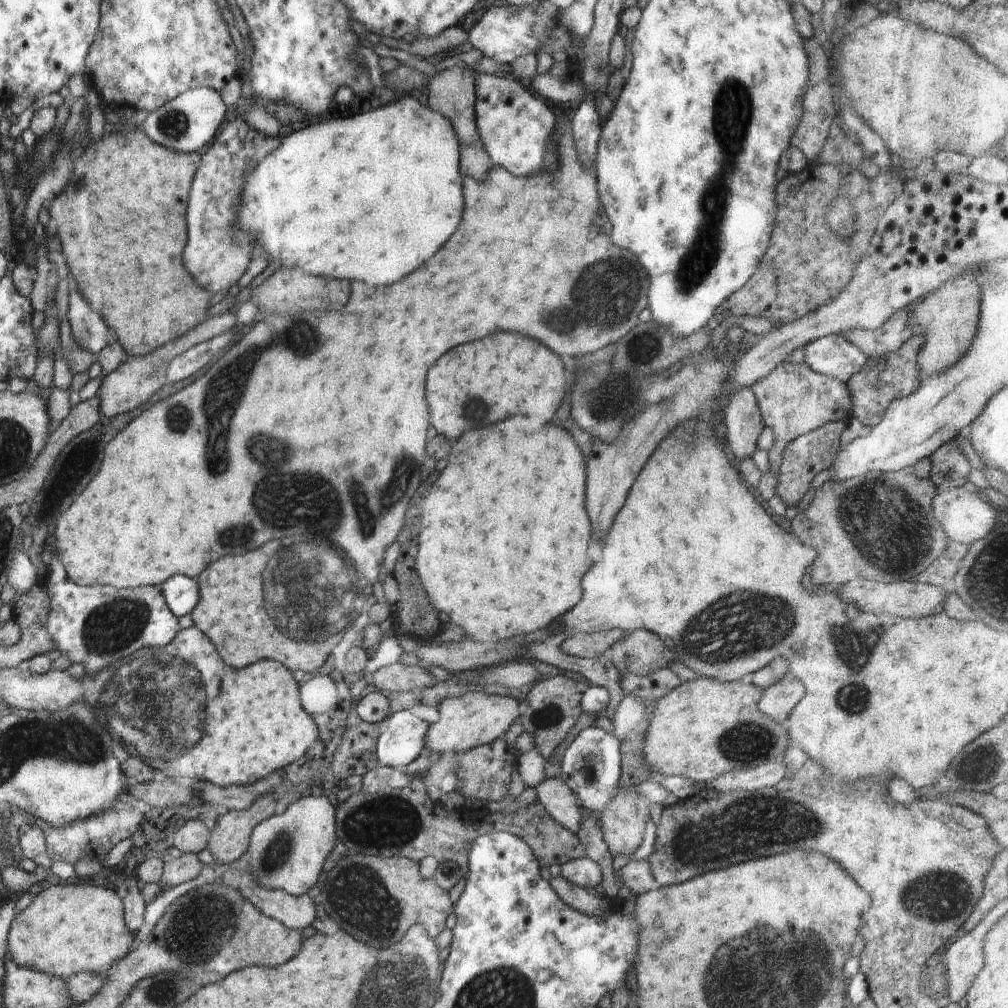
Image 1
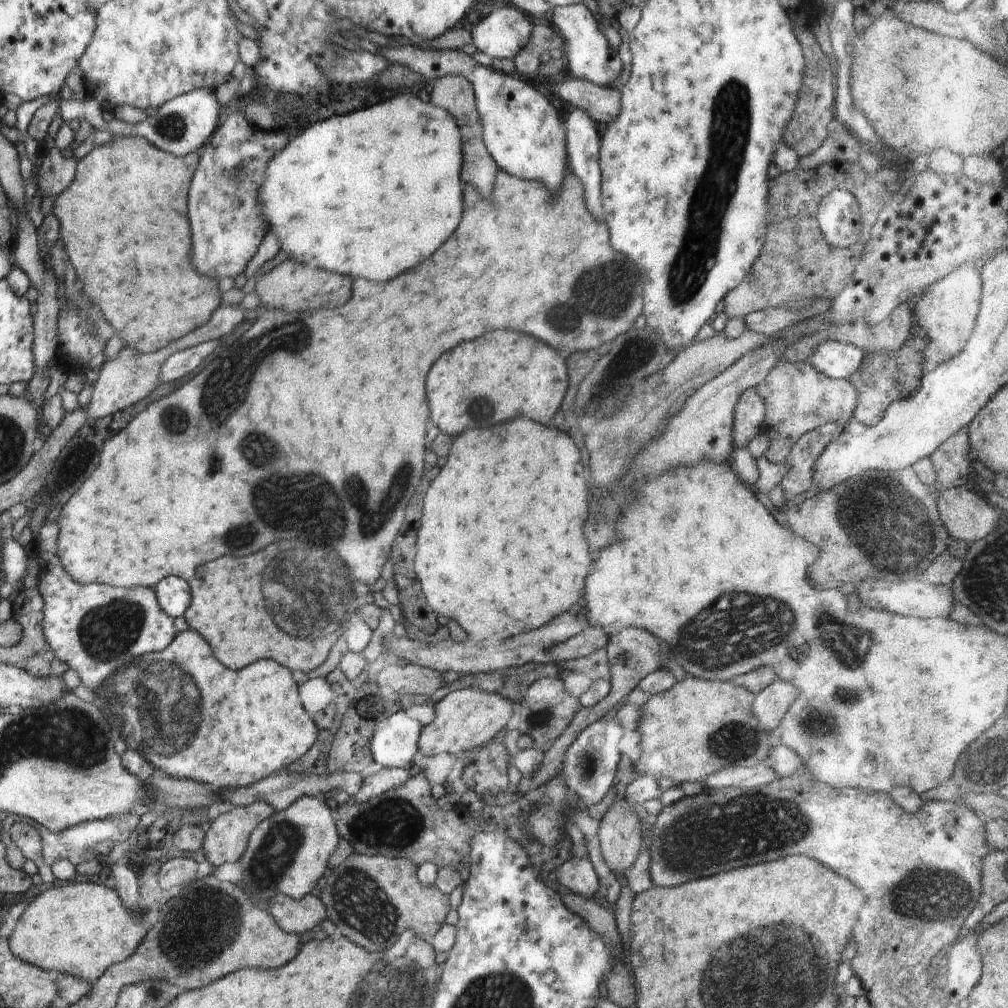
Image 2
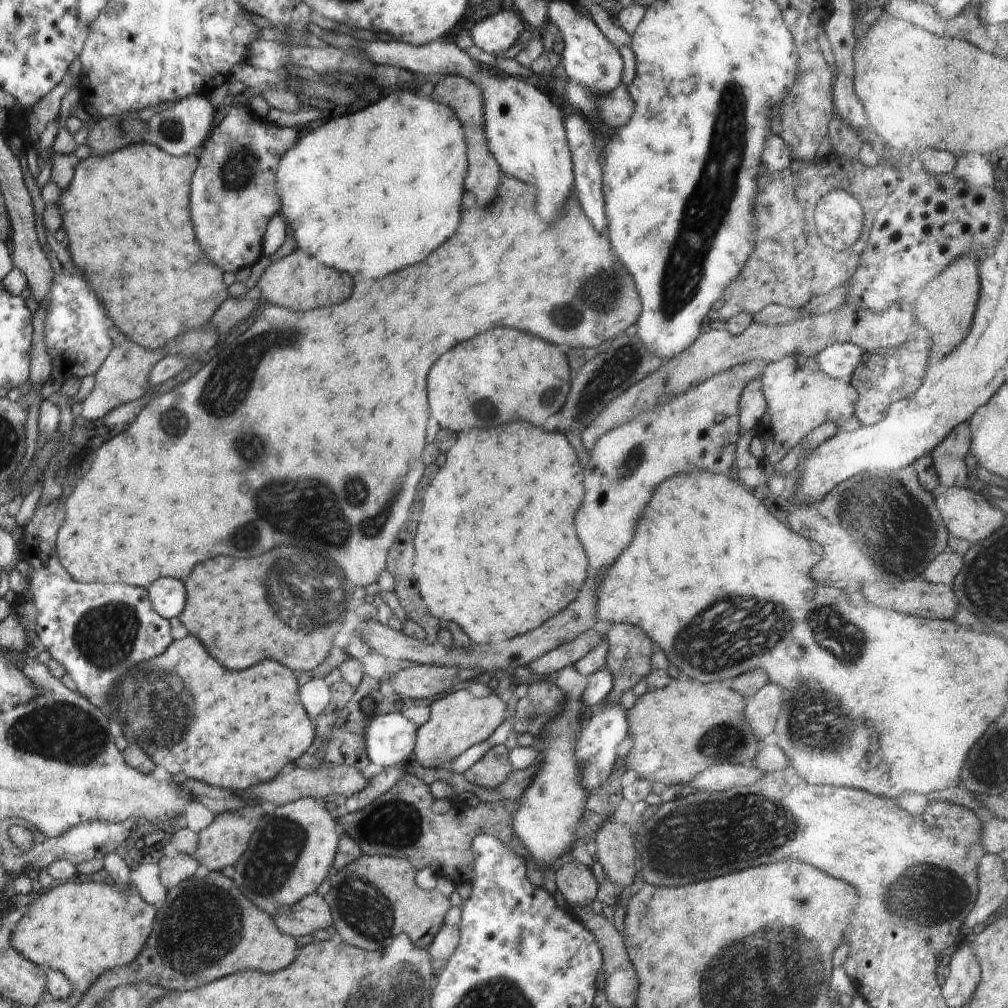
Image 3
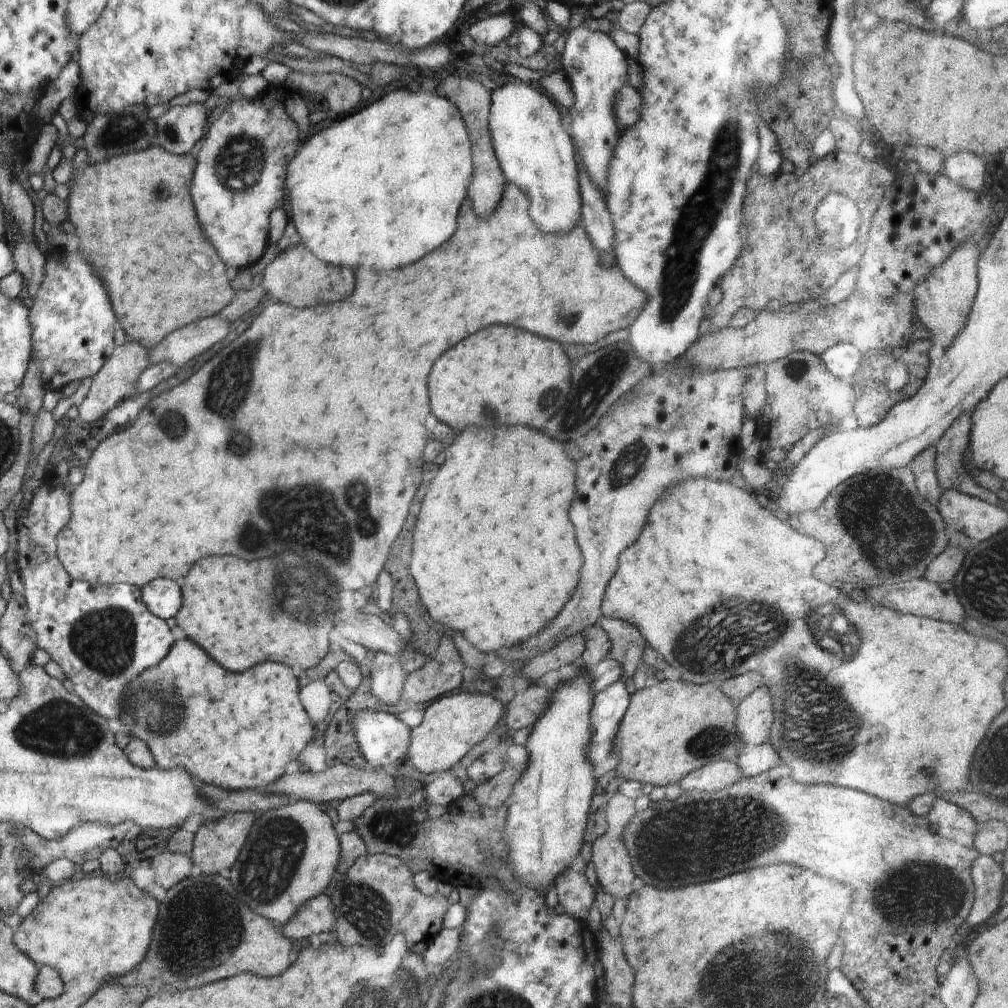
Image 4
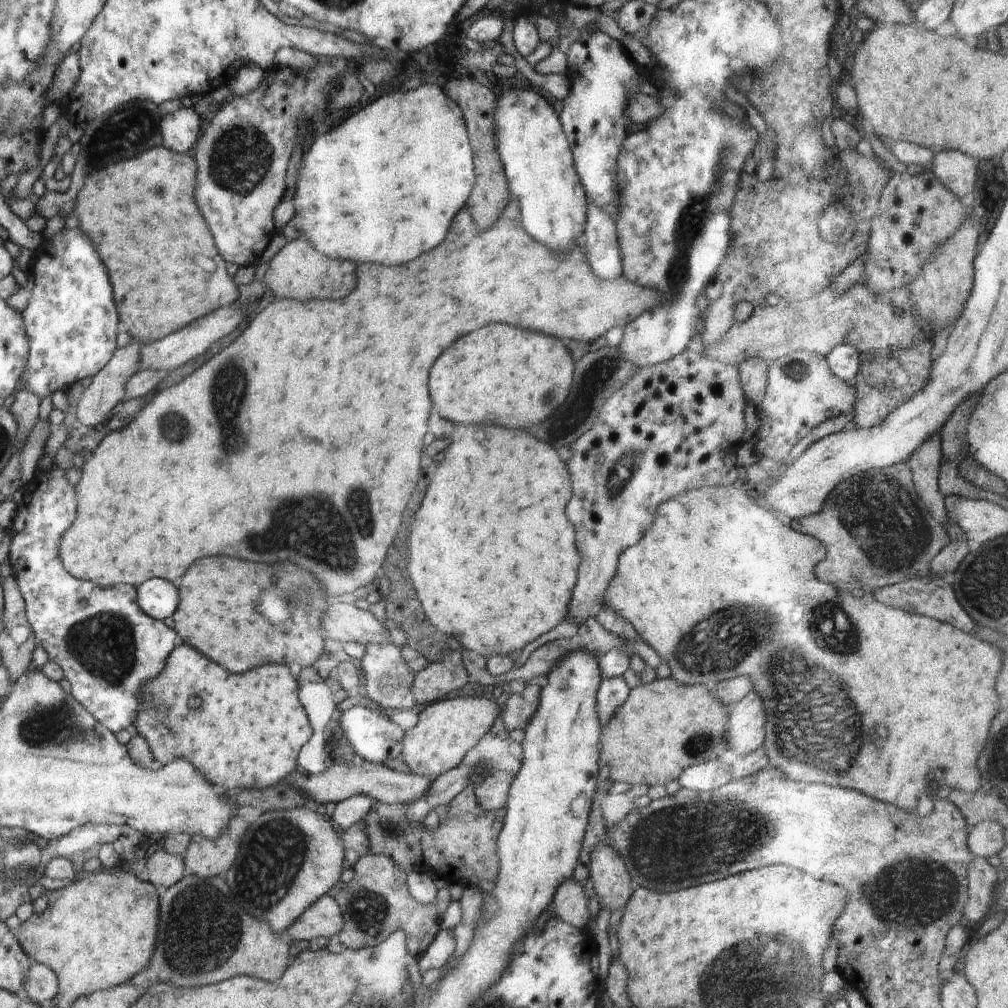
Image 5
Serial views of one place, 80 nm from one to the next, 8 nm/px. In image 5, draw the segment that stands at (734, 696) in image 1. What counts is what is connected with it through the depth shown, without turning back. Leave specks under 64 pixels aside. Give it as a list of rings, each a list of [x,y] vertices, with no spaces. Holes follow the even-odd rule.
[[[672,677],[664,678],[661,680],[654,680],[648,684],[639,683],[632,688],[629,692],[628,699],[624,702],[624,705],[620,708],[620,711],[611,719],[609,724],[601,730],[599,756],[600,759],[606,762],[609,768],[611,783],[622,782],[624,784],[632,785],[646,785],[648,787],[652,785],[665,786],[668,782],[676,780],[684,768],[699,764],[700,762],[711,760],[715,758],[727,759],[728,756],[728,740],[726,740],[726,718],[728,717],[730,710],[724,704],[720,704],[713,695],[712,689],[702,685],[682,685],[678,684],[678,681]]]

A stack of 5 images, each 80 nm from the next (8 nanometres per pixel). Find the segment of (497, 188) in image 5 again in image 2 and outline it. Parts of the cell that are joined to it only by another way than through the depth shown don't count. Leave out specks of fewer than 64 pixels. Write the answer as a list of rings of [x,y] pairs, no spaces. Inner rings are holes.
[[[444,75],[435,80],[435,85],[430,95],[429,102],[437,107],[446,109],[452,114],[462,132],[462,138],[464,139],[462,143],[462,180],[464,180],[464,184],[470,182],[470,184],[476,186],[476,190],[482,196],[488,196],[492,186],[494,186],[494,174],[498,172],[499,166],[490,156],[483,141],[483,128],[480,124],[480,115],[472,83],[462,75]]]

